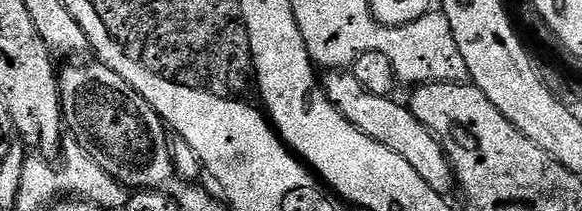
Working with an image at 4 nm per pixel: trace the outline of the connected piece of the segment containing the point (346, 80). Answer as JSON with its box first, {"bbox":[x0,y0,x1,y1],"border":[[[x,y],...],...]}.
{"bbox":[320,70,455,194],"border":[[[350,70],[327,71],[320,83],[326,91],[328,102],[332,102],[332,106],[336,106],[336,110],[340,110],[340,114],[344,114],[344,118],[356,126],[356,130],[368,134],[368,138],[380,142],[380,146],[388,146],[388,150],[400,154],[400,158],[404,158],[404,162],[408,162],[408,166],[412,166],[412,170],[416,170],[416,174],[420,174],[420,178],[424,178],[432,190],[446,194],[450,187],[455,187],[454,169],[450,167],[445,150],[428,126],[424,126],[424,122],[420,122],[420,118],[416,118],[405,103],[397,104],[396,99],[389,96],[368,94],[368,90],[356,82]]]}

